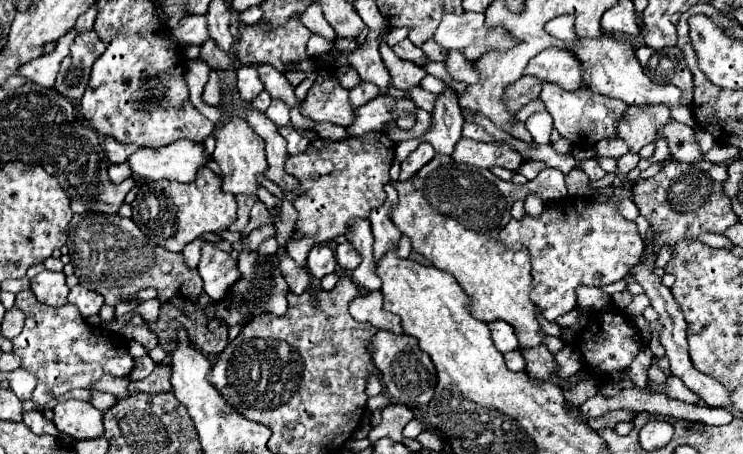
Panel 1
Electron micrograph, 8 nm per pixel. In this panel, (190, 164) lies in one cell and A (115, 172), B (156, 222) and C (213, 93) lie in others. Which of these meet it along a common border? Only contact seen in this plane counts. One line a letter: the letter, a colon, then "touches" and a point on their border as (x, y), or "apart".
A: touches (131, 168)
B: touches (174, 180)
C: apart

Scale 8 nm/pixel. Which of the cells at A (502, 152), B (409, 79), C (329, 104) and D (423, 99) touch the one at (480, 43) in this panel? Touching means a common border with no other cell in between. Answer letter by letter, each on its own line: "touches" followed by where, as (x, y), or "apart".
A: apart
B: apart
C: apart
D: apart

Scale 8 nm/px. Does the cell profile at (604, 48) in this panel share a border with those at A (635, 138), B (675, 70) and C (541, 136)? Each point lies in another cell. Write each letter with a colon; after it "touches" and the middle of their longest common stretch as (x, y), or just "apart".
A: touches (650, 104)
B: touches (656, 82)
C: apart

